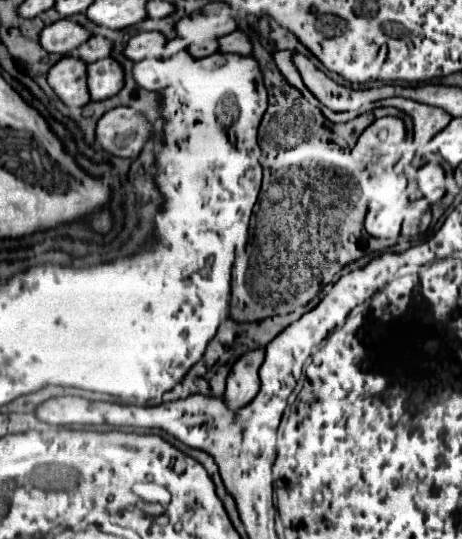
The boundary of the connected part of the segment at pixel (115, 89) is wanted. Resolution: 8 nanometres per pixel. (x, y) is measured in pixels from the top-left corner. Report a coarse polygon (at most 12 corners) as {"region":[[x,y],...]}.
{"region":[[112,58],[88,64],[92,102],[118,94],[122,68]]}

